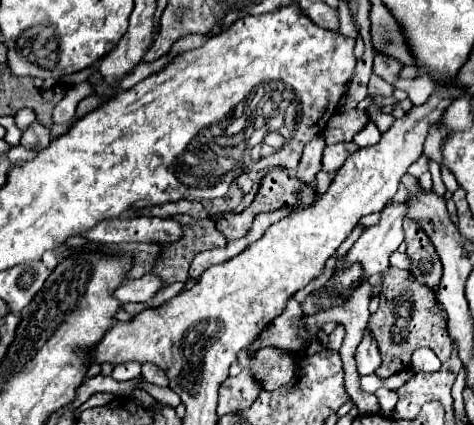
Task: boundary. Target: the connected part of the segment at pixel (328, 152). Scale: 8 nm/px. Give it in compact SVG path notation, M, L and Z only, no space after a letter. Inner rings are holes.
M339 142L339 144L327 146L323 150L323 170L337 172L343 166L343 162L347 160L347 156L351 156L357 150L359 150L359 146L355 142Z

